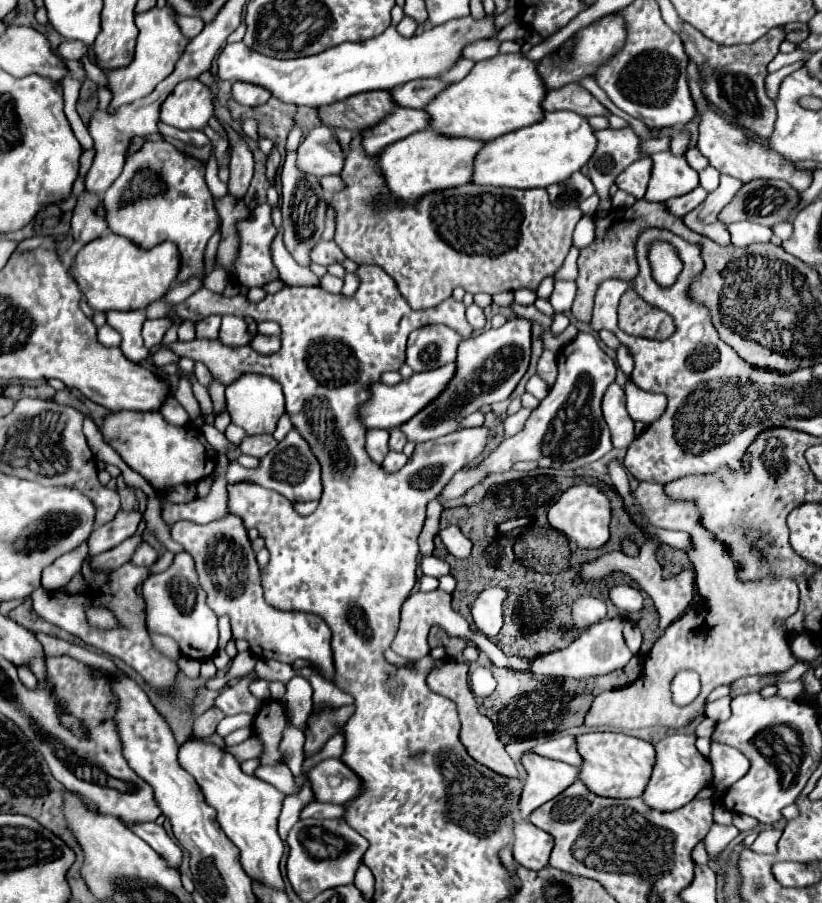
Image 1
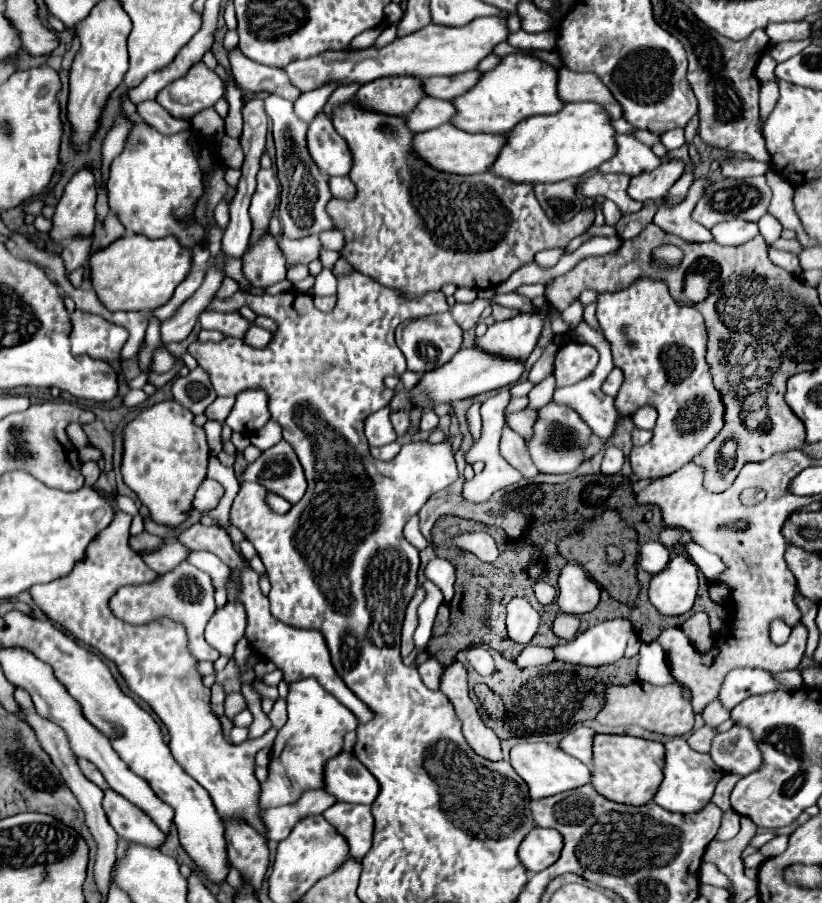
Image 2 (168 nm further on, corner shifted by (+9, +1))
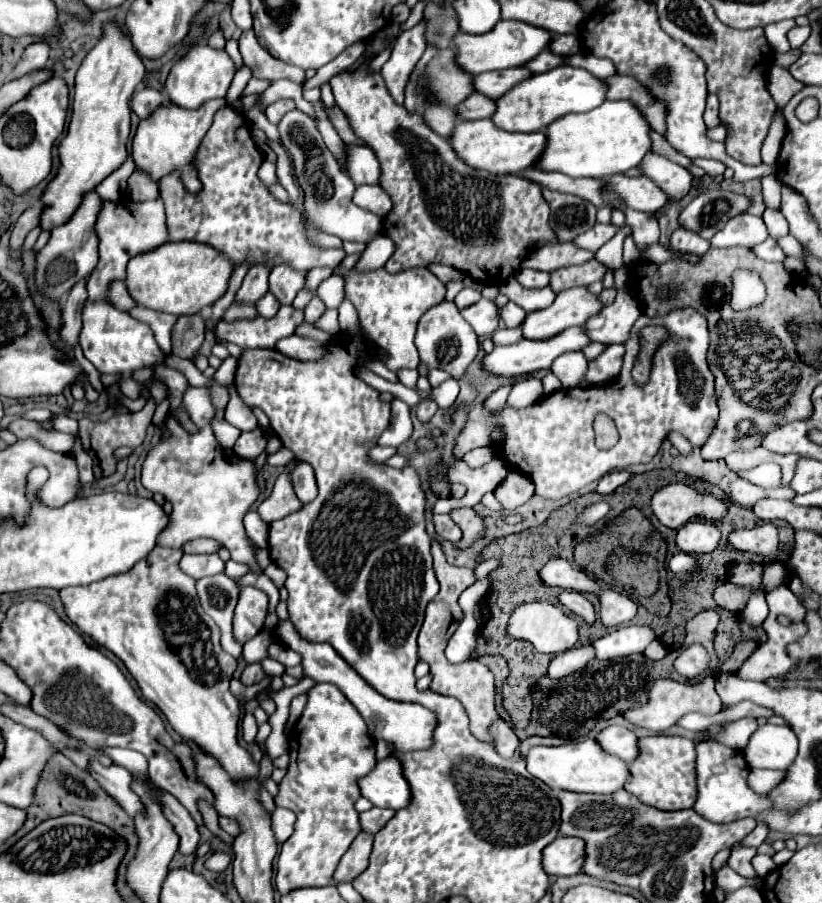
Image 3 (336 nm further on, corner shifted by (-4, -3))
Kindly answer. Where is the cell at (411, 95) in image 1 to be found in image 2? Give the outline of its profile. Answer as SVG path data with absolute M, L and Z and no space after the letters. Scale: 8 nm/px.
M472 70L458 76L434 76L424 80L424 90L428 96L442 98L442 100L454 100L462 94L466 94L478 80L482 78L482 72Z

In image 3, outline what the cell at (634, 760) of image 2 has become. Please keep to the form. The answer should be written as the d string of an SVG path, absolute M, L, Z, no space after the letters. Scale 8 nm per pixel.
M649 736L649 738L639 738L637 746L639 754L629 766L631 778L629 782L625 782L625 790L635 798L639 798L643 804L653 806L657 810L691 808L691 804L695 802L695 742L681 736Z

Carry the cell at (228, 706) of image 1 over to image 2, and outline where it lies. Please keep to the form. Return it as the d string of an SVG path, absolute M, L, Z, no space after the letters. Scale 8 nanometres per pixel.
M228 694L226 696L226 716L232 720L238 712L246 708L246 700L242 694Z

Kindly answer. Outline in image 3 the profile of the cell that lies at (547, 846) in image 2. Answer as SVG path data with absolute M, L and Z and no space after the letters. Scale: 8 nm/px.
M557 836L543 850L543 868L549 876L573 876L581 872L585 858L585 844L579 838Z

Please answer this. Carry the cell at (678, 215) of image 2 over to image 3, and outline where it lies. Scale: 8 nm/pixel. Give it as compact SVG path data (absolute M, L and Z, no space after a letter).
M677 228L671 236L671 250L679 252L693 252L693 254L705 254L711 248L711 242L701 238L697 232L691 232L687 228Z

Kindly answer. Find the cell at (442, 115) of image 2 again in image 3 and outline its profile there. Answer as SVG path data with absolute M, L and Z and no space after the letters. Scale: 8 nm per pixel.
M479 92L471 94L463 104L455 108L459 120L481 120L481 118L491 118L495 112L495 102Z

